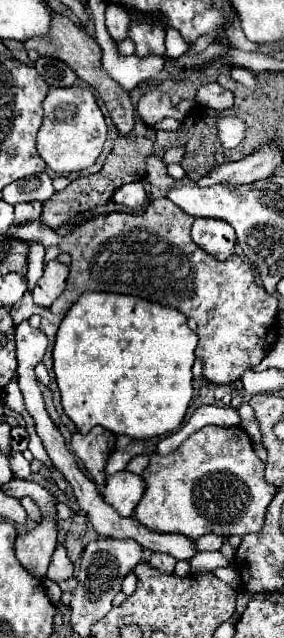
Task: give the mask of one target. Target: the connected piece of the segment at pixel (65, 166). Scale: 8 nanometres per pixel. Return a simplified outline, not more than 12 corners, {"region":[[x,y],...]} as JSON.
{"region":[[51,89],[37,151],[55,173],[91,167],[107,137],[95,95]]}

